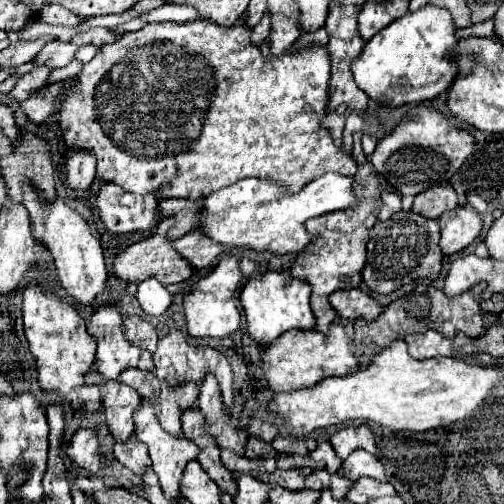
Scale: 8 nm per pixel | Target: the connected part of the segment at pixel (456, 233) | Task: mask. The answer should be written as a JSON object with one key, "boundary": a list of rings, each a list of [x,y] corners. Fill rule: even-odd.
{"boundary":[[[458,206],[440,218],[442,238],[440,248],[444,254],[458,254],[470,246],[482,230],[482,218],[476,210],[468,206]]]}

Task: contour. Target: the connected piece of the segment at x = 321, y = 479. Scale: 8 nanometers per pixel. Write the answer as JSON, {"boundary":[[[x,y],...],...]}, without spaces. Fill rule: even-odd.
{"boundary":[[[314,470],[306,478],[306,488],[314,488],[314,490],[330,488],[330,474],[326,470]]]}

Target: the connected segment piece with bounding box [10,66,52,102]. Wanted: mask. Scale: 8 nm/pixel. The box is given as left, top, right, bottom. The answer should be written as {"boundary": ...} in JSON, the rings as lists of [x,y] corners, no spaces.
{"boundary":[[[36,66],[32,72],[24,74],[24,76],[16,82],[14,90],[10,92],[10,98],[18,100],[18,102],[30,98],[30,94],[34,94],[36,90],[40,90],[40,88],[44,88],[44,86],[48,84],[46,80],[48,80],[50,72],[52,72],[52,68],[48,68],[48,66]]]}

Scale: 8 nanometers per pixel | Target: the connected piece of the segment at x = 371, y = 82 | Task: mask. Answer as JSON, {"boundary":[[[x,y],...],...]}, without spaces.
{"boundary":[[[432,4],[404,14],[404,18],[396,18],[396,22],[366,42],[362,54],[352,62],[356,84],[374,102],[384,106],[404,106],[408,102],[416,104],[436,98],[450,88],[458,72],[458,60],[454,56],[458,38],[454,32],[456,24],[448,10]]]}

